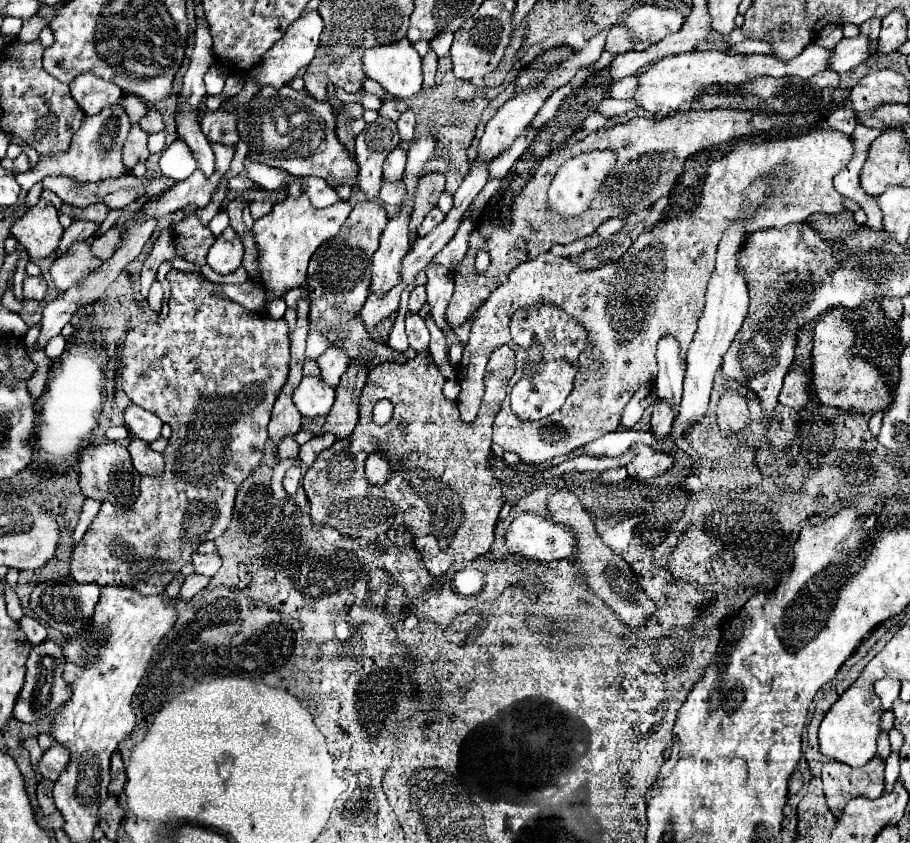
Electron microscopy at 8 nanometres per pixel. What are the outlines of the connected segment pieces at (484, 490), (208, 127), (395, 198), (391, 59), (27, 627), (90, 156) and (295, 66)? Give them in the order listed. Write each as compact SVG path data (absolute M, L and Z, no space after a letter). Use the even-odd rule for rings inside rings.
M509 346L495 348L485 370L485 396L479 408L479 418L475 418L471 424L465 424L459 418L457 404L443 396L441 388L445 378L431 362L429 352L417 352L417 356L407 362L383 362L373 366L359 398L361 412L357 428L351 436L337 440L331 448L323 450L303 476L303 488L309 498L313 526L329 524L335 526L343 536L365 538L369 542L387 540L391 534L411 532L431 576L441 576L451 564L469 562L485 554L494 542L499 510L505 502L501 482L495 478L491 464L491 426L501 402L507 396L507 382L513 372L515 352ZM381 398L387 398L395 404L393 418L385 426L377 426L371 414L375 402ZM377 452L385 454L385 458L391 462L391 476L385 484L373 486L365 478L365 462Z
M219 108L215 112L205 110L201 116L201 128L213 144L229 144L235 146L239 142L237 134L237 116Z
M383 180L381 184L381 192L379 192L379 200L383 204L389 204L389 206L399 206L403 202L403 182L389 182L389 180Z
M407 38L387 46L367 48L363 54L363 72L367 74L367 78L379 82L383 90L393 94L395 98L409 98L421 90L421 56L415 52L413 44Z
M23 616L23 618L21 618L21 622L19 622L19 626L23 628L23 632L25 632L27 640L29 640L29 642L31 642L33 646L37 646L37 644L45 642L45 638L47 638L47 632L45 632L45 626L43 626L41 622L37 622L35 618L29 618L29 616Z
M113 104L113 106L107 106L103 108L99 114L95 116L85 116L83 118L83 124L81 128L75 132L73 140L71 140L71 148L69 152L65 152L63 156L53 156L53 158L41 158L37 168L31 170L31 172L25 172L25 174L17 174L17 182L21 186L23 192L29 192L29 188L43 180L45 176L49 174L63 174L63 176L71 176L75 178L77 182L97 182L97 180L105 180L105 178L117 178L125 172L123 168L123 162L121 162L121 146L127 138L131 130L131 122L129 122L129 116L125 114L125 108L121 104ZM109 118L117 118L117 134L113 138L113 144L111 146L105 146L101 144L101 134L105 132L105 122Z
M311 10L309 14L297 18L295 22L291 22L291 26L283 34L283 38L271 48L271 52L267 52L267 56L263 56L263 60L249 72L249 76L257 78L261 82L261 86L269 86L269 84L275 88L285 86L289 80L295 78L295 74L301 66L309 66L309 62L315 58L315 50L319 48L321 32L323 32L323 18L319 16L317 10Z

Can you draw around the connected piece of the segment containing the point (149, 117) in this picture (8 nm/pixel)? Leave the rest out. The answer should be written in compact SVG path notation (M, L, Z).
M149 108L149 112L139 120L139 126L147 132L147 134L155 134L155 132L163 132L163 120L159 110Z

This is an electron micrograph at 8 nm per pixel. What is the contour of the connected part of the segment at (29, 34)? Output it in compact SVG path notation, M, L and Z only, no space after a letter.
M33 16L31 20L27 20L27 22L23 22L23 26L21 26L21 32L17 34L17 38L19 38L19 42L35 42L37 38L39 38L39 32L45 28L45 22L39 18L39 16Z

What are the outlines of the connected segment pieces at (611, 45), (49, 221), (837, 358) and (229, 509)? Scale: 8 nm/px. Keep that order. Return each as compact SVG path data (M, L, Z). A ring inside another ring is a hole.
M613 26L609 36L607 36L607 44L605 44L605 50L611 52L611 54L619 54L619 52L629 52L629 50L645 50L649 44L643 44L643 42L631 42L629 38L629 32L625 28L619 28L619 26Z
M41 198L13 224L11 232L25 246L31 260L47 258L57 248L63 234L57 216L57 208Z
M835 308L827 314L823 314L815 324L813 334L813 386L819 400L823 400L825 406L839 406L847 412L877 412L885 410L885 406L891 402L891 384L893 378L889 378L889 372L881 372L871 362L851 356L851 348L855 344L855 330L847 316L847 308Z
M171 270L167 274L167 280L171 284L171 300L169 300L167 318L163 322L137 324L127 334L123 356L121 356L121 362L123 362L123 390L131 398L131 402L135 402L137 406L153 412L165 424L169 424L173 434L171 434L169 444L163 452L165 472L161 476L141 476L141 492L139 492L139 496L137 496L137 500L131 508L119 508L111 502L101 504L101 510L99 510L97 518L91 522L87 534L83 536L83 540L71 552L71 576L77 582L93 582L93 584L99 584L99 586L103 586L103 584L129 586L129 588L135 588L137 592L143 592L143 594L159 594L173 580L173 574L179 572L187 562L191 562L191 554L197 550L197 546L201 542L215 540L227 530L227 526L231 522L231 516L233 516L233 506L235 506L235 496L237 496L239 484L251 474L251 470L255 470L263 462L265 442L267 442L267 424L271 420L273 402L275 402L275 396L279 394L279 388L283 386L283 380L287 378L287 364L289 364L287 324L285 324L285 320L277 322L271 316L267 316L267 320L259 320L257 316L251 316L251 312L247 312L241 304L211 296L209 288L205 288L197 282L197 274L199 272Z

